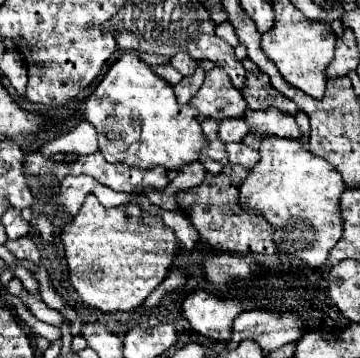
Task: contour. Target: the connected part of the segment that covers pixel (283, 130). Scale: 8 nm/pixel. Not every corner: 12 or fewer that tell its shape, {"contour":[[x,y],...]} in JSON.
{"contour":[[247,109],[243,143],[259,149],[261,135],[299,137],[291,115]]}

